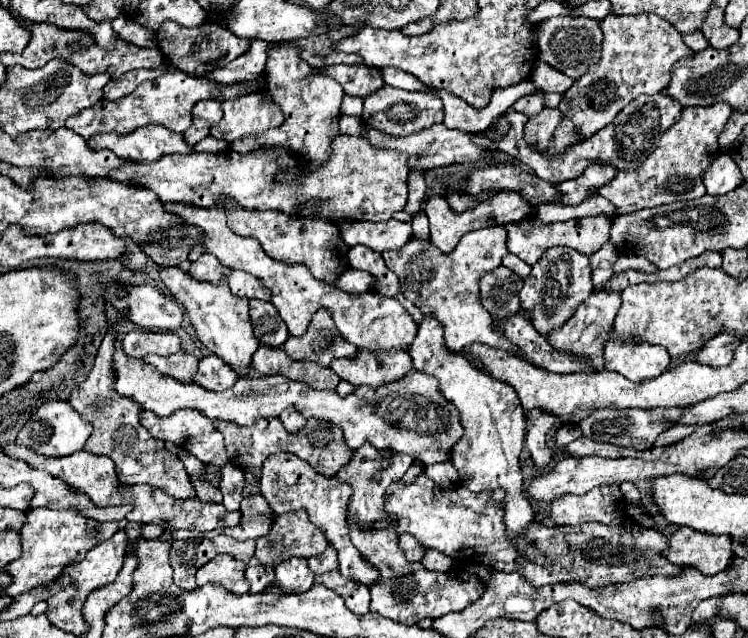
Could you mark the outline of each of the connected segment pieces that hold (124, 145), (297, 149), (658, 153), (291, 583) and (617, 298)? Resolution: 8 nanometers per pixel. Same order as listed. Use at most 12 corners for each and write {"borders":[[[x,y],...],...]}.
{"borders":[[[159,123],[93,135],[93,151],[153,163],[191,153],[181,133]],[[269,51],[267,91],[285,123],[231,145],[285,147],[325,163],[343,87],[299,57]],[[729,103],[685,107],[633,173],[599,189],[619,213],[705,195]],[[291,557],[275,567],[285,593],[313,585],[307,559]],[[595,291],[549,343],[603,371],[621,295]]]}

